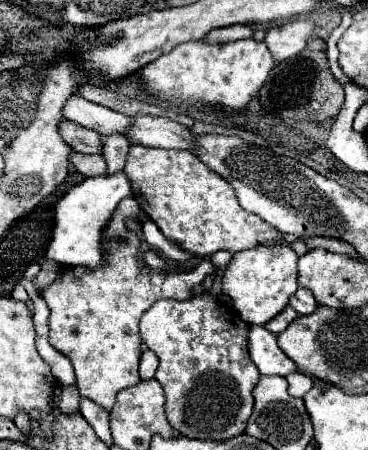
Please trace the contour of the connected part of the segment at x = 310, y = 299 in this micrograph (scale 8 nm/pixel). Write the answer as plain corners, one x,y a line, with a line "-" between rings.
298,289
298,291
290,297
290,305
292,305
300,315
310,315
310,313
314,313
314,309
318,307
312,291
308,291
308,289

